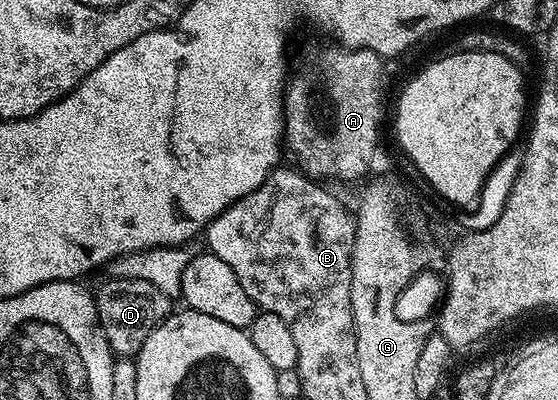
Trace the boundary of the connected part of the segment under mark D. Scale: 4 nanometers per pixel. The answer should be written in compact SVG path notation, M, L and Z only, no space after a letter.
M143 278L106 279L101 289L96 289L99 326L109 343L109 351L117 358L133 358L140 352L143 342L174 311L174 301L159 286L143 282Z

